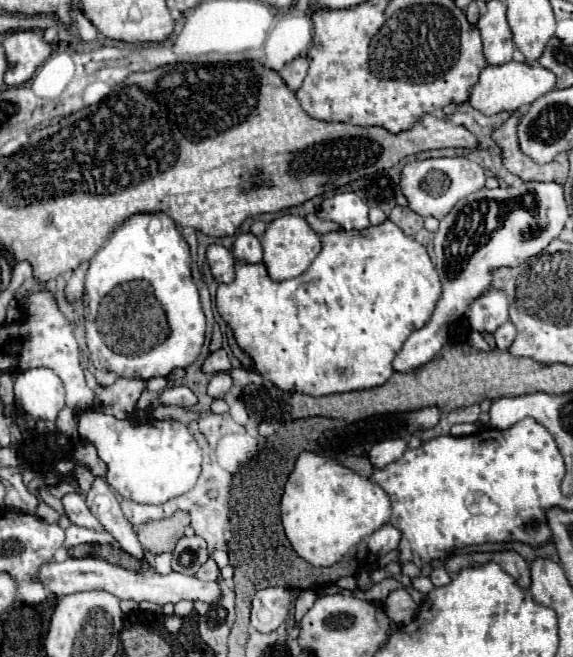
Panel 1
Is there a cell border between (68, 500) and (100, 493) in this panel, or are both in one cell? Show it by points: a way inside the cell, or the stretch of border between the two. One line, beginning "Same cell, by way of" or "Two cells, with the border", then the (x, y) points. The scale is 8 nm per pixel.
Two cells, with the border (84, 493), (88, 509), (103, 525), (103, 530)

